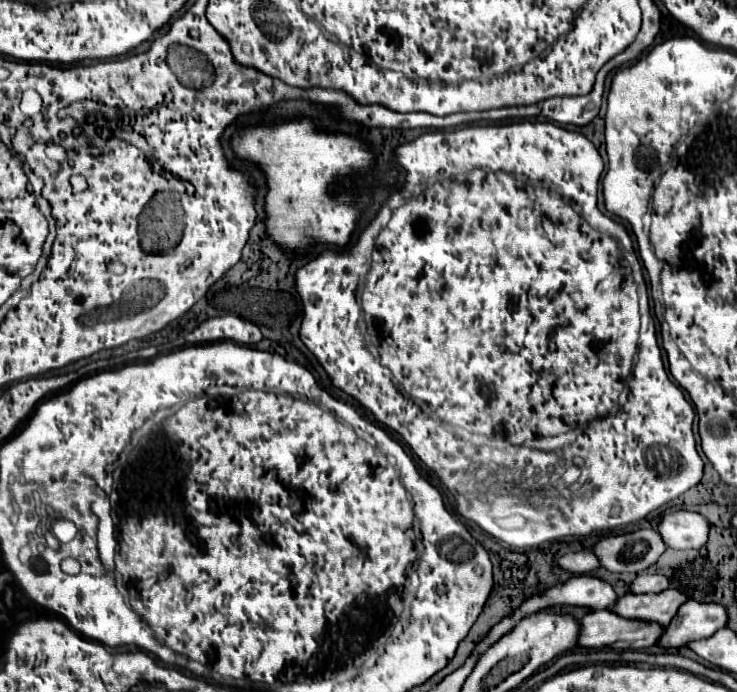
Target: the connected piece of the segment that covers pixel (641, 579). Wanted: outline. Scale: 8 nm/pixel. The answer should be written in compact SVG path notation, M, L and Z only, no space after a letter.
M642 574L634 582L630 582L632 594L648 594L648 592L662 592L668 588L668 578L662 574Z

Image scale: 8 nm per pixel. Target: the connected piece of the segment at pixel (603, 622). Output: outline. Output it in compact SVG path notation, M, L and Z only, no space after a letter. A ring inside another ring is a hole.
M592 610L578 620L578 646L610 648L610 650L642 650L650 648L662 636L660 626L618 618L608 610Z

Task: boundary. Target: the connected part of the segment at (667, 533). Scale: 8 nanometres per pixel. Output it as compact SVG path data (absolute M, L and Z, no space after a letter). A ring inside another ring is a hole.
M670 512L664 514L658 524L658 534L666 548L686 550L686 548L702 548L708 540L710 524L704 516L696 512Z

